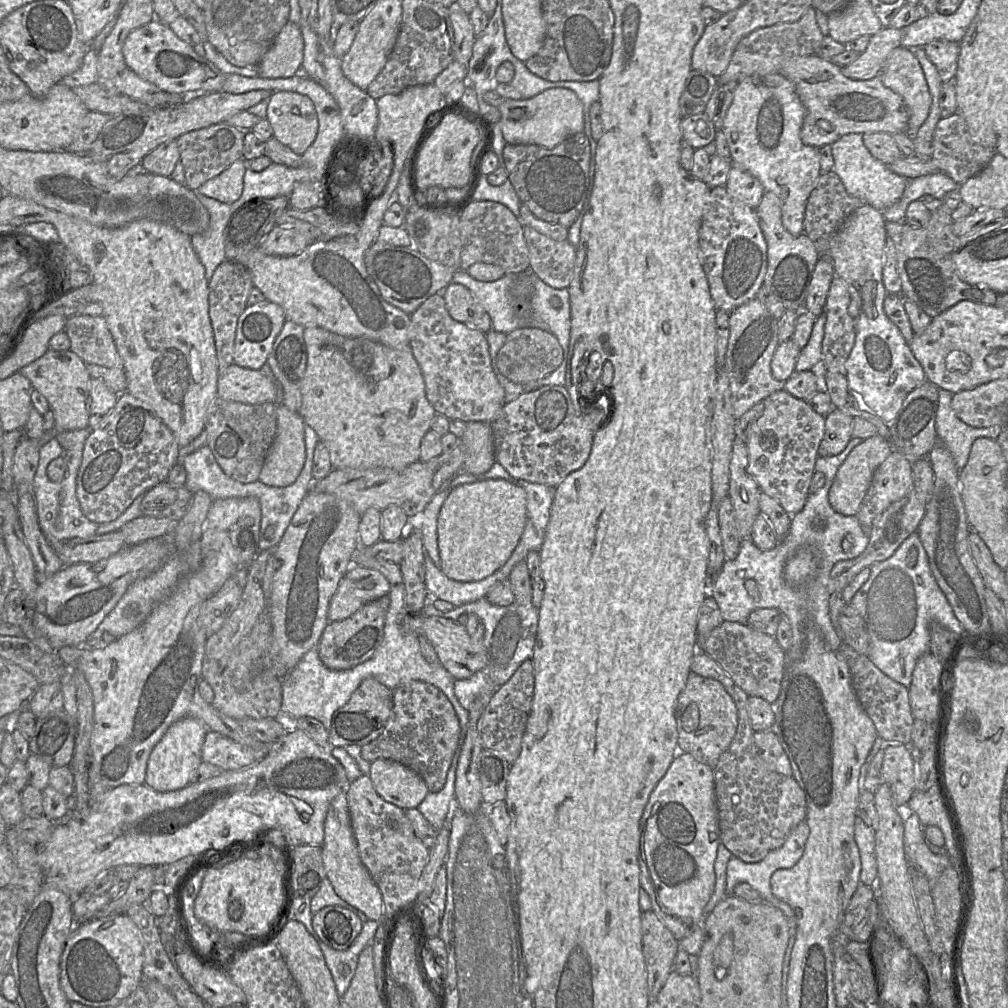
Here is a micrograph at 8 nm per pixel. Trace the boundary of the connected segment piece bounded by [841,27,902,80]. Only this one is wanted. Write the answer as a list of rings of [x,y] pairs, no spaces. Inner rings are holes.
[[[883,27],[870,37],[867,48],[842,73],[853,80],[871,80],[881,74],[892,50],[901,46],[901,29]]]

